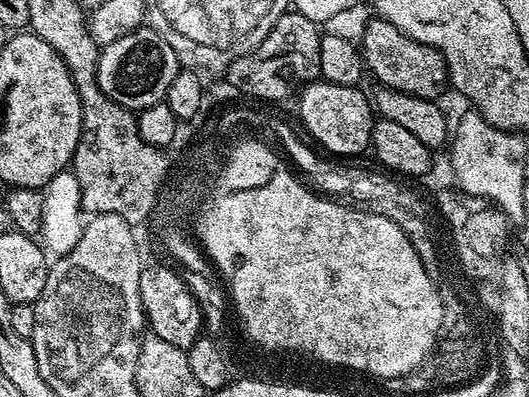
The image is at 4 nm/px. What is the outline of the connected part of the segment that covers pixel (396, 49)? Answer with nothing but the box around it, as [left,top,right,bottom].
[360,18,448,101]

